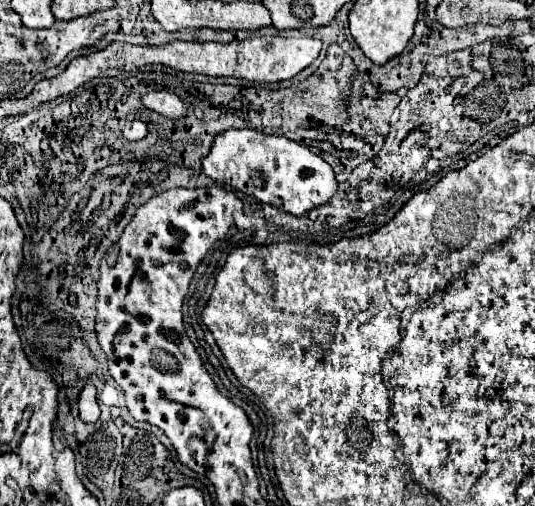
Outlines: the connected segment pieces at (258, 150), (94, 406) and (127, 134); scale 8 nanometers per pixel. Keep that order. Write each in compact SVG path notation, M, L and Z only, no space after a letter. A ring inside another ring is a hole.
M230 129L218 135L208 157L202 159L202 173L216 185L242 191L296 217L304 217L308 211L326 205L338 193L336 173L320 155L314 155L306 145L292 139L264 135L254 129Z
M86 385L82 389L78 407L80 407L80 419L84 423L96 423L100 419L100 405L98 405L98 395L94 385Z
M138 119L126 123L122 129L122 137L126 141L142 141L146 135L148 135L148 123L138 121Z

